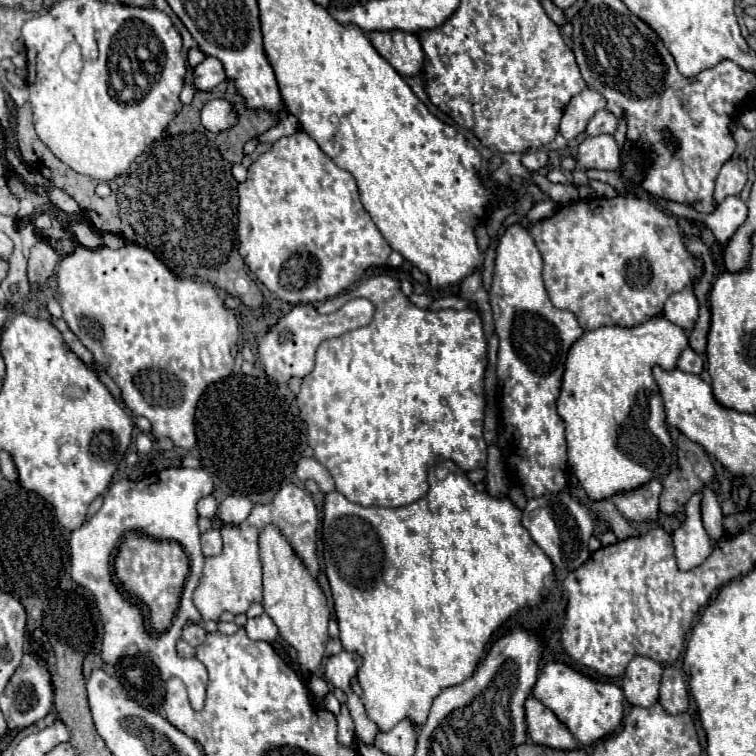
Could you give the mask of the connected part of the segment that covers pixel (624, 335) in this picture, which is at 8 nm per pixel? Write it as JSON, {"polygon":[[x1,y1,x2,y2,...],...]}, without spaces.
{"polygon":[[664,316,650,318,648,322,630,328,602,326,596,330,586,330,570,346,558,396,558,414,566,426,567,469,580,480,590,498,602,500,620,490,638,488,650,478,660,478,668,474,674,466,674,444,664,422,664,406,658,386,652,378,652,366,658,364,664,370,676,368,676,360,686,346,686,332,680,330,680,326,668,322]]}

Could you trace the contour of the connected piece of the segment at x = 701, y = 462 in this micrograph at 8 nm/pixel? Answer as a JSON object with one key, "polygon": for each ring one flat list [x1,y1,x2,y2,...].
{"polygon":[[678,436,678,466,662,480,660,512,672,514,688,502,688,498,700,492,706,484,714,480,714,468,708,460,704,448,686,436]]}

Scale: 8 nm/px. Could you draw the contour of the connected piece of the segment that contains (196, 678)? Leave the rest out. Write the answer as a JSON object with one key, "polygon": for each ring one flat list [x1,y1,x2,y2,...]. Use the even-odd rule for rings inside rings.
{"polygon":[[166,468,162,472,150,474,142,480,118,480,104,494,102,508,80,528,76,528,70,536,70,554,72,554,72,570,70,576,76,584,86,588,92,594,92,600,98,608,98,616,104,628,102,636,102,660,106,664,118,664,124,658,136,658,148,662,158,668,158,676,162,682,176,676,188,688,188,698,194,710,200,710,206,700,206,684,208,672,206,666,196,658,182,658,176,650,176,642,180,638,182,628,188,622,200,622,200,612,192,602,192,592,198,586,200,572,204,566,204,556,200,550,200,530,198,530,198,512,196,502,202,496,212,492,212,478,208,482,208,474,204,470,194,468],[126,532,140,532,148,538,156,540,174,540,178,542,188,558,190,558,190,576,183,586,178,612,172,626,166,632,152,634,146,624,144,606,130,598,130,594,122,594,118,584,112,578,110,560,118,550]]}

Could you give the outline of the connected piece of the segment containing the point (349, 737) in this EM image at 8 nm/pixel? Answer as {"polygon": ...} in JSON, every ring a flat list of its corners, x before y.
{"polygon":[[346,704,342,706,342,712,338,714,338,742,342,746,348,746,352,748,354,742,356,742,356,736,354,736,354,722,350,718,350,712,346,708]]}

